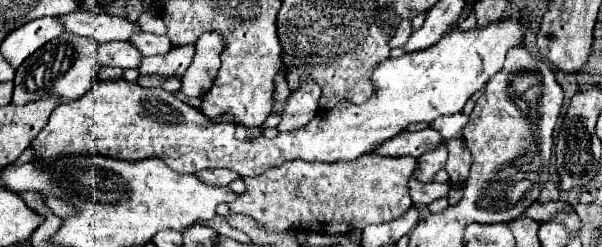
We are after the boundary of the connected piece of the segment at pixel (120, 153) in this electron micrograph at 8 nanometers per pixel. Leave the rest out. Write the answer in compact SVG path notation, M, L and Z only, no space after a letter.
M498 20L492 22L488 28L474 28L470 32L452 30L438 44L414 52L404 54L400 58L388 58L378 64L372 72L374 94L364 104L350 104L340 102L336 108L328 110L326 118L314 118L308 122L306 128L296 132L282 132L276 138L268 140L264 136L256 140L236 140L234 138L234 124L212 124L208 118L198 110L188 106L186 102L178 100L174 94L166 90L144 90L138 84L130 84L124 78L110 80L110 82L94 82L92 90L88 90L82 98L66 104L58 104L50 114L48 126L34 138L32 154L34 162L54 162L54 158L64 156L78 156L78 154L102 154L108 158L118 160L144 160L144 158L162 158L170 168L178 172L196 174L204 168L228 168L240 176L256 176L270 168L284 164L286 160L302 158L308 162L338 162L338 160L354 160L364 154L374 152L380 144L394 138L396 134L404 132L412 122L432 122L438 116L462 112L470 96L484 88L488 78L502 70L504 56L512 46L518 46L524 40L528 30L528 20Z

